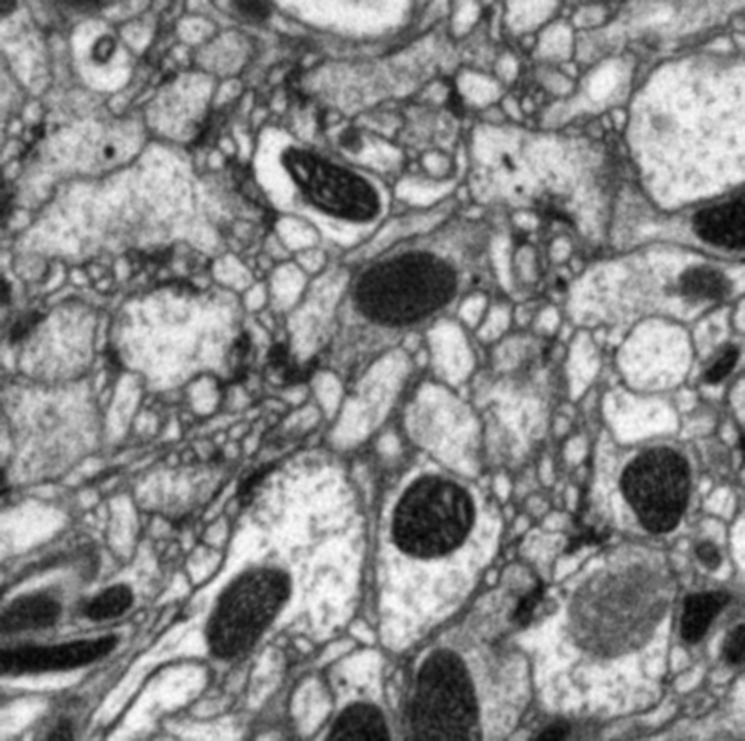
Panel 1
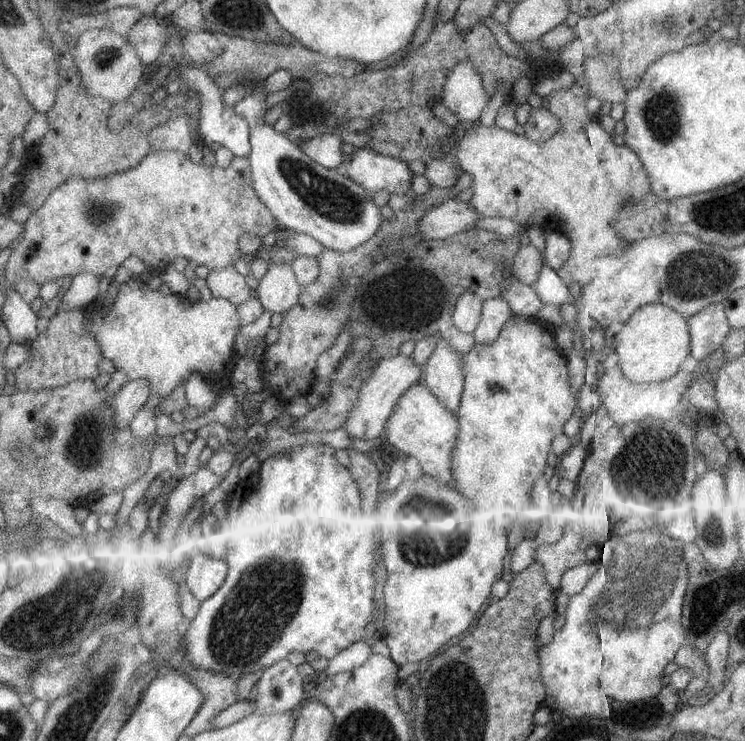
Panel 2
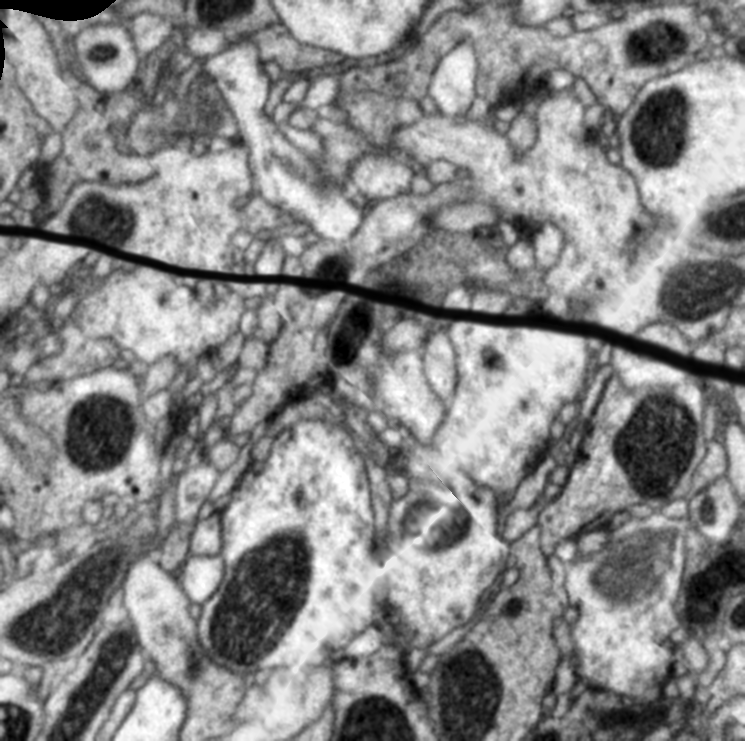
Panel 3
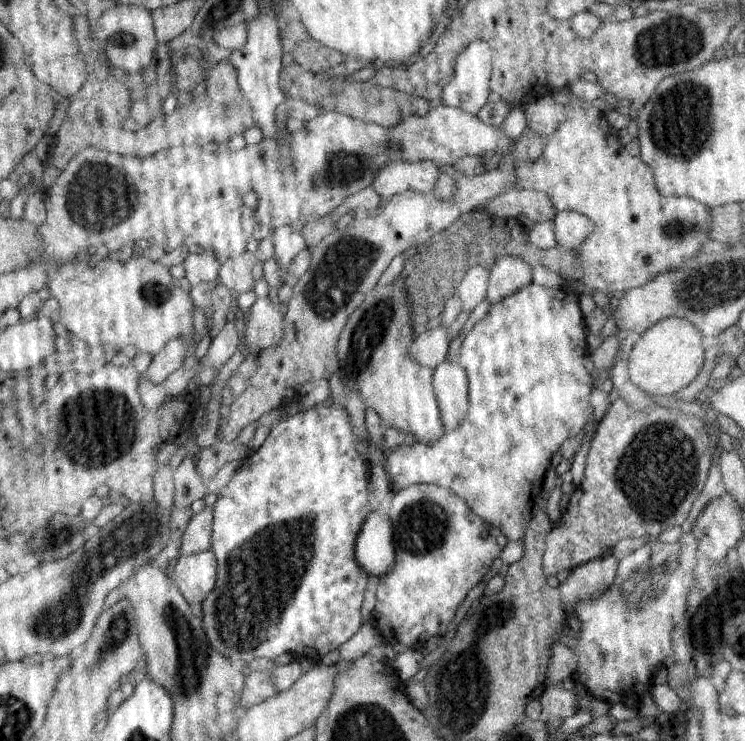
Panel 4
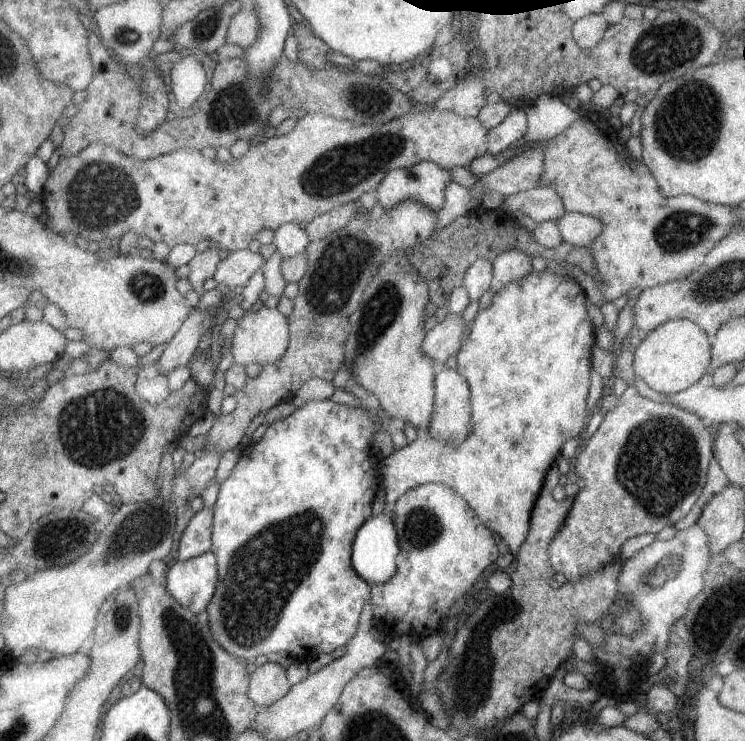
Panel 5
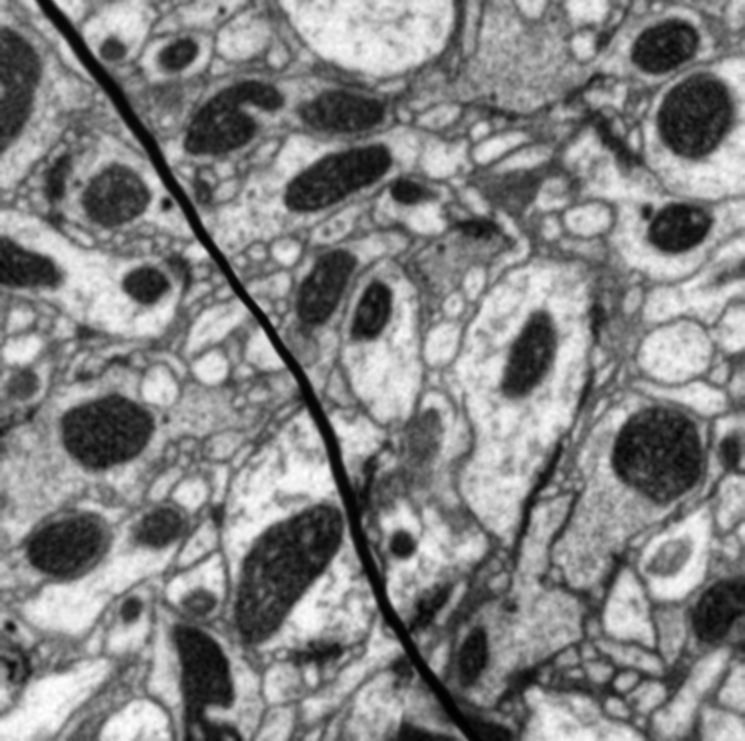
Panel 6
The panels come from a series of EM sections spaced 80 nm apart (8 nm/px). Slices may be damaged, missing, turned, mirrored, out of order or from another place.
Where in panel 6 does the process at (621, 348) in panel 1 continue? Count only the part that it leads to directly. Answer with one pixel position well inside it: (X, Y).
(677, 351)

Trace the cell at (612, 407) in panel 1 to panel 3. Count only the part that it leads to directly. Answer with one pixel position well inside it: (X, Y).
(635, 373)

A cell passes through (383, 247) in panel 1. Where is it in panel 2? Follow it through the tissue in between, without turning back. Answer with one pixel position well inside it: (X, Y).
(451, 218)

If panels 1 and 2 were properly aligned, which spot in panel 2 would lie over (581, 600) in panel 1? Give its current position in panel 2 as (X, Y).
(587, 610)

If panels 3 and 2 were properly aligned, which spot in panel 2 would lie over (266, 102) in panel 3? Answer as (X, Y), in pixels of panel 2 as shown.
(275, 111)

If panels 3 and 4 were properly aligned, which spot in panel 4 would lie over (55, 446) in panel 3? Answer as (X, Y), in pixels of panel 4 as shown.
(49, 441)

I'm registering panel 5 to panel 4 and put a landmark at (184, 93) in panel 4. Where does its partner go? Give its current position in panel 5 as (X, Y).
(184, 93)

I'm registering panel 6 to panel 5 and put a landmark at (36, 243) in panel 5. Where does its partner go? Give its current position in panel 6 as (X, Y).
(43, 246)

